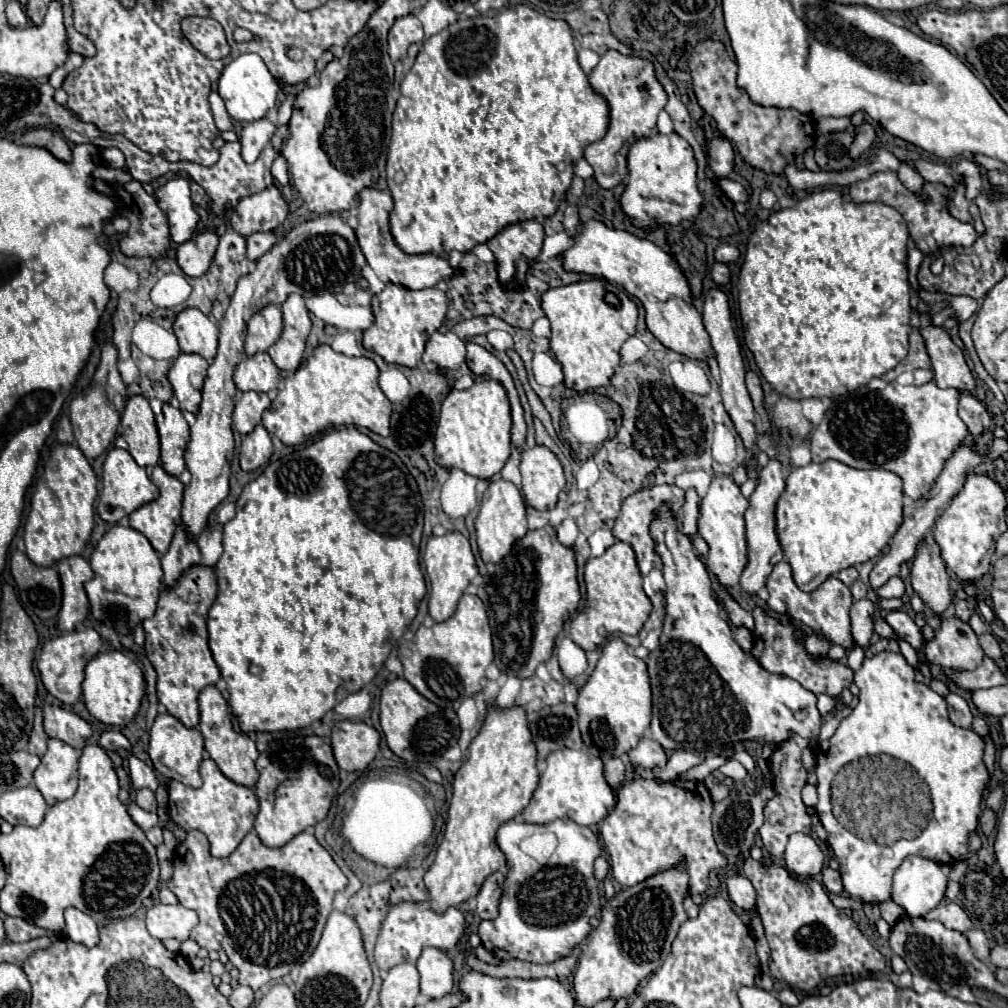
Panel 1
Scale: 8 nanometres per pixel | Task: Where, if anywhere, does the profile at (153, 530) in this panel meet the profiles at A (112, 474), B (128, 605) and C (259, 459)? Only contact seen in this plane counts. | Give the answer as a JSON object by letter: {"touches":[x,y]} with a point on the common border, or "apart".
{"A":{"touches":[150,500]},"B":{"touches":[145,537]},"C":"apart"}

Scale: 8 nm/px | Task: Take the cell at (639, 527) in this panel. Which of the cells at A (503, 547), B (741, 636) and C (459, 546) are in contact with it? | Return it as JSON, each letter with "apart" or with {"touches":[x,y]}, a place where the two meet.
{"A":"apart","B":"apart","C":"apart"}

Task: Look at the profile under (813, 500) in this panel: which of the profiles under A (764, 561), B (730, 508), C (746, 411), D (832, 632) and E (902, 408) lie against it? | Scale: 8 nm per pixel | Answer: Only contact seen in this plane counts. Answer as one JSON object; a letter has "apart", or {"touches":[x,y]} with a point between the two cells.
{"A":{"touches":[775,519]},"B":"apart","C":"apart","D":{"touches":[798,586]},"E":{"touches":[865,469]}}

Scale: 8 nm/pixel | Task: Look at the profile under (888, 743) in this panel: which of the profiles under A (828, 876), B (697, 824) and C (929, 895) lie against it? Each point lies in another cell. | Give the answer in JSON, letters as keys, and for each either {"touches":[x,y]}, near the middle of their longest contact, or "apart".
{"A":{"touches":[840,878]},"B":"apart","C":{"touches":[903,860]}}

